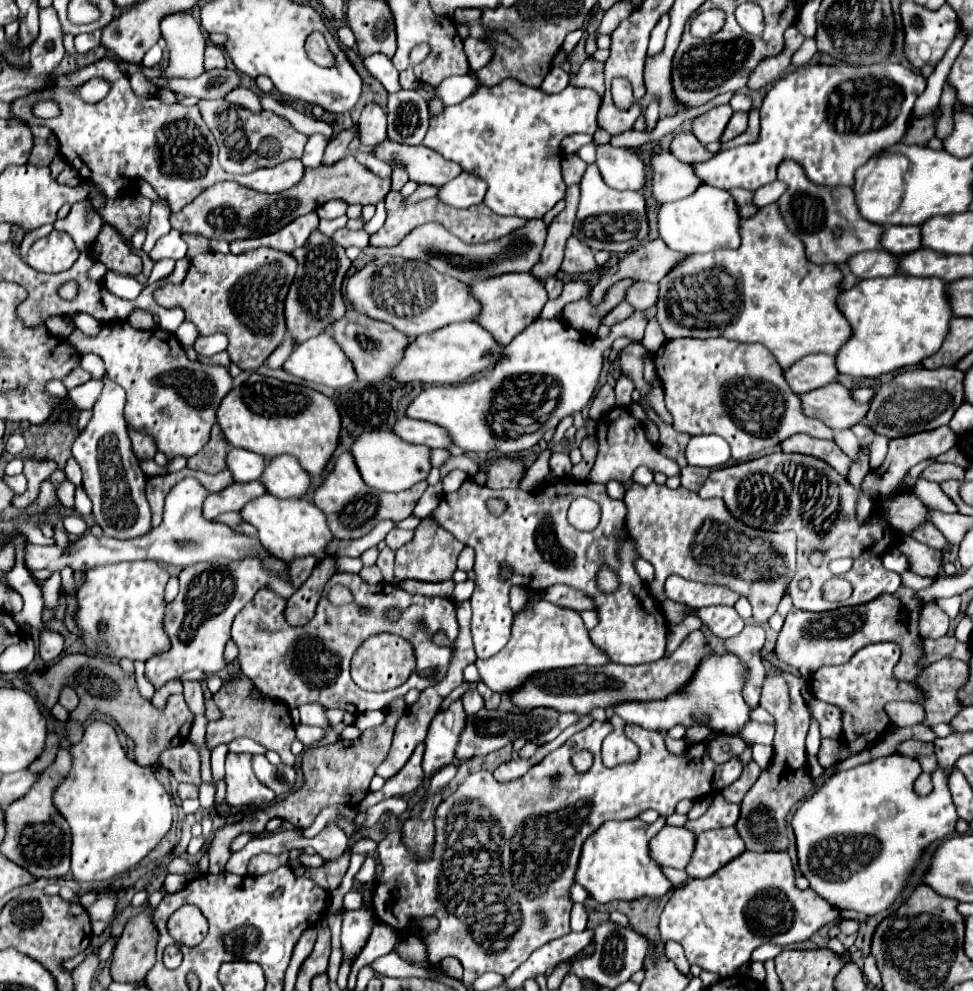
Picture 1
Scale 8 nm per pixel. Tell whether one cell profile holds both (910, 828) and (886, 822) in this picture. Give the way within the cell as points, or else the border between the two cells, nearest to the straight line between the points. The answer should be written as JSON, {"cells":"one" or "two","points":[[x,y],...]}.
{"cells":"one","points":[[898,825]]}

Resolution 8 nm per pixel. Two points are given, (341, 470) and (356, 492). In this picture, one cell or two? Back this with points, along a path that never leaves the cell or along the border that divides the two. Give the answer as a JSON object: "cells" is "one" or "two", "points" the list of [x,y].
{"cells":"one","points":[[347,483]]}

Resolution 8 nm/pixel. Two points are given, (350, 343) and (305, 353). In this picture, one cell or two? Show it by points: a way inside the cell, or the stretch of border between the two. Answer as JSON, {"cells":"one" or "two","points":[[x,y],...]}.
{"cells":"two","points":[[330,331],[333,339],[336,340],[340,348],[345,352],[345,355],[352,361],[359,379]]}

